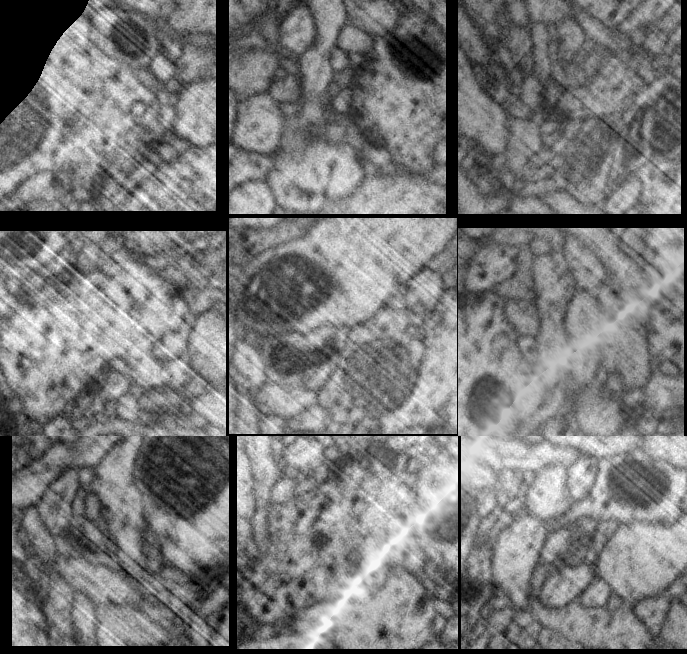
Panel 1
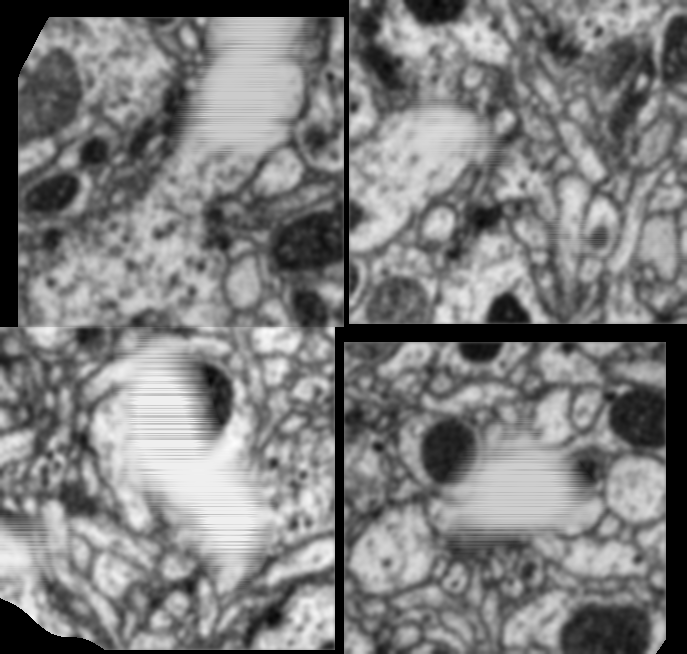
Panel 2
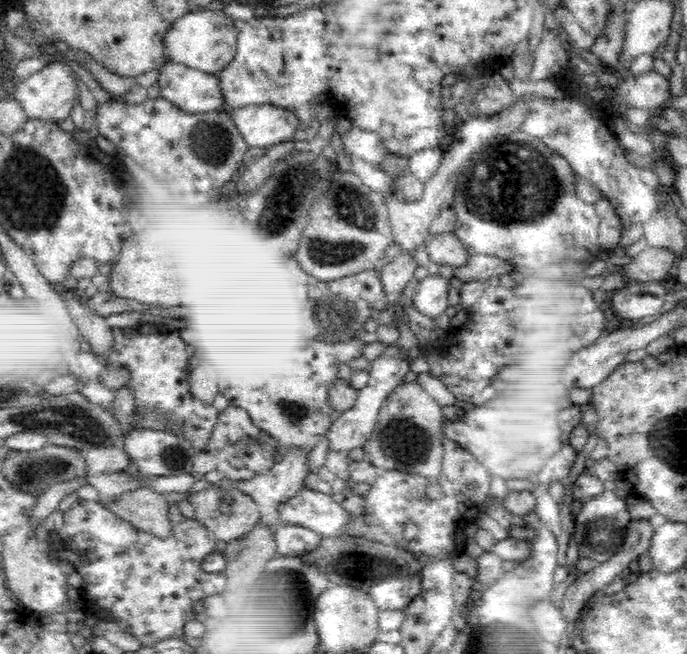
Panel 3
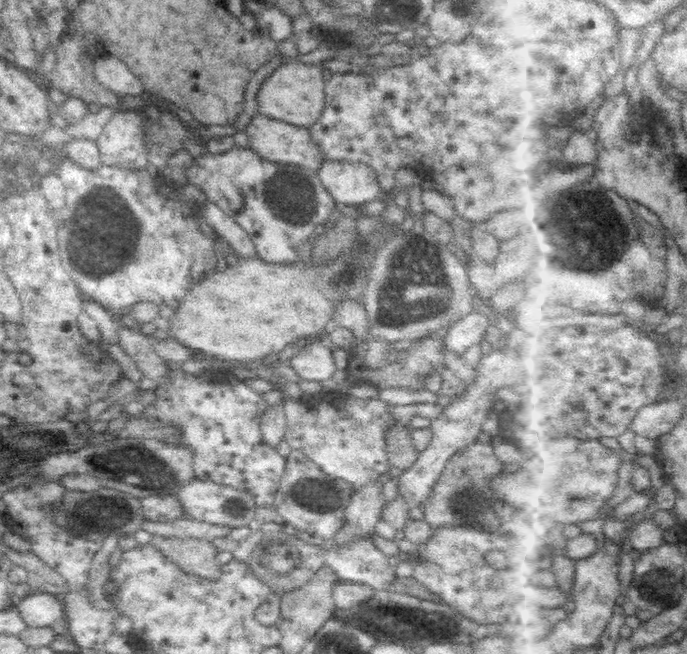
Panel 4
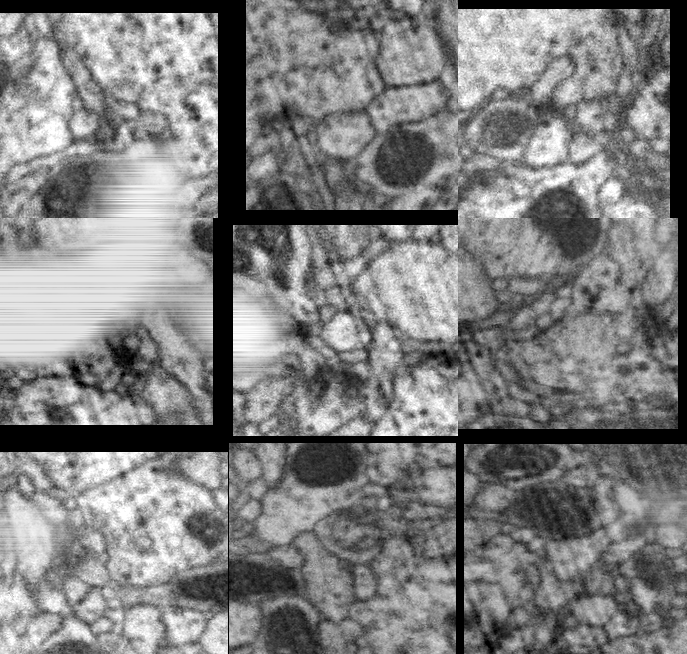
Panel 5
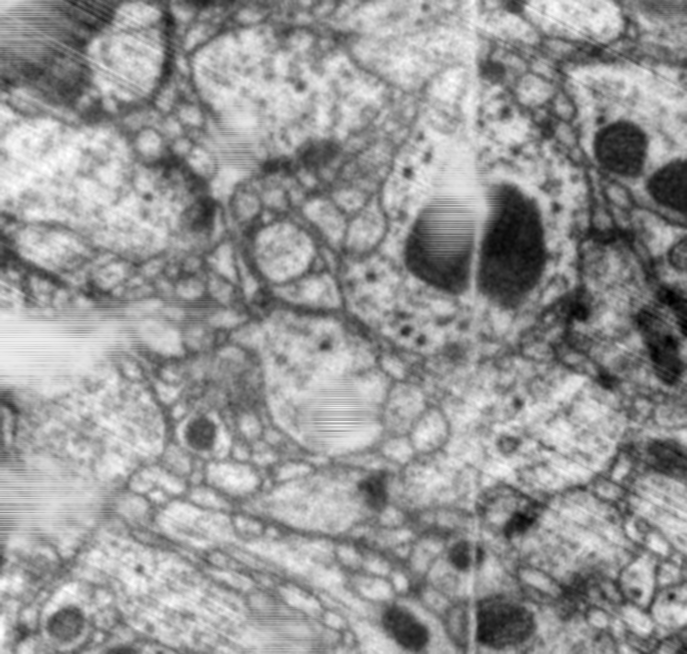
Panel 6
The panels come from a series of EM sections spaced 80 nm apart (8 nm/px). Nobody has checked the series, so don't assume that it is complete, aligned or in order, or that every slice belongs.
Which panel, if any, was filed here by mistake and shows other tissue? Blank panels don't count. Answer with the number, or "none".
6

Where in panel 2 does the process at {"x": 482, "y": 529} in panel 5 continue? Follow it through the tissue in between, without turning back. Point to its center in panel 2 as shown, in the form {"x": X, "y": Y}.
{"x": 659, "y": 248}

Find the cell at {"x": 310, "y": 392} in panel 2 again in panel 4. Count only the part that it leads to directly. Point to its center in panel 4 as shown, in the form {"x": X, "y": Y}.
{"x": 459, "y": 426}

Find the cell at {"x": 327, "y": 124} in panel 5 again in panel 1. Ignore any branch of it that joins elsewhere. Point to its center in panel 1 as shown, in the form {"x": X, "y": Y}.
{"x": 251, "y": 205}

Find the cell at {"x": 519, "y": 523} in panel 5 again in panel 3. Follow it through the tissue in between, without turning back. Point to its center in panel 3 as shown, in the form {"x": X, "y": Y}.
{"x": 33, "y": 472}

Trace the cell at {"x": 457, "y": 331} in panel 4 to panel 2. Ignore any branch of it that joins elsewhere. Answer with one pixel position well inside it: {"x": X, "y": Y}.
{"x": 318, "y": 350}

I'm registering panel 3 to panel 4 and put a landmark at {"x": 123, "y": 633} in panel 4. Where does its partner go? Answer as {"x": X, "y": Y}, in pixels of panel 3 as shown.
{"x": 67, "y": 588}

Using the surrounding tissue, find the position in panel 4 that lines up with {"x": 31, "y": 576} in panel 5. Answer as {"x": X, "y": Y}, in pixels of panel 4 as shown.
{"x": 597, "y": 609}

